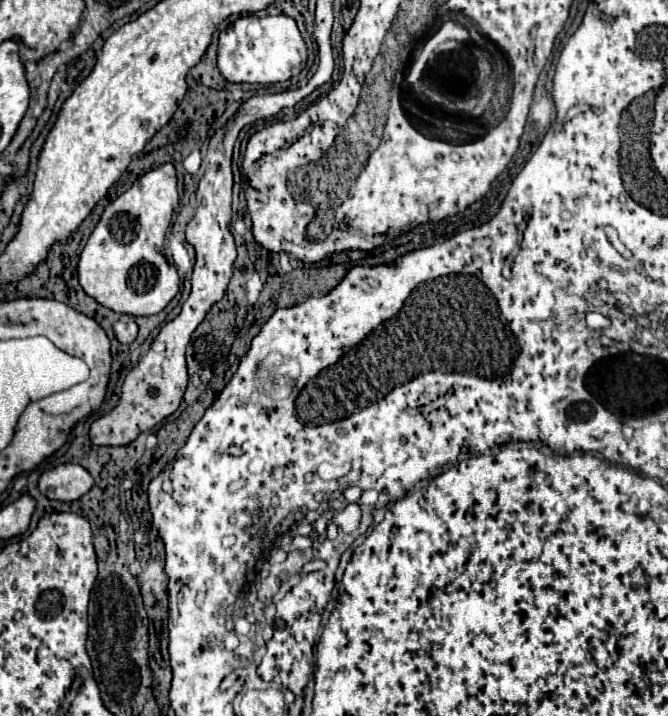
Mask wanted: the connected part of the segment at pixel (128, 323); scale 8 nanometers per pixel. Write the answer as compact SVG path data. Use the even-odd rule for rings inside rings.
M120 316L120 320L114 324L114 334L116 334L118 342L132 344L138 334L138 326L134 322L134 316Z

